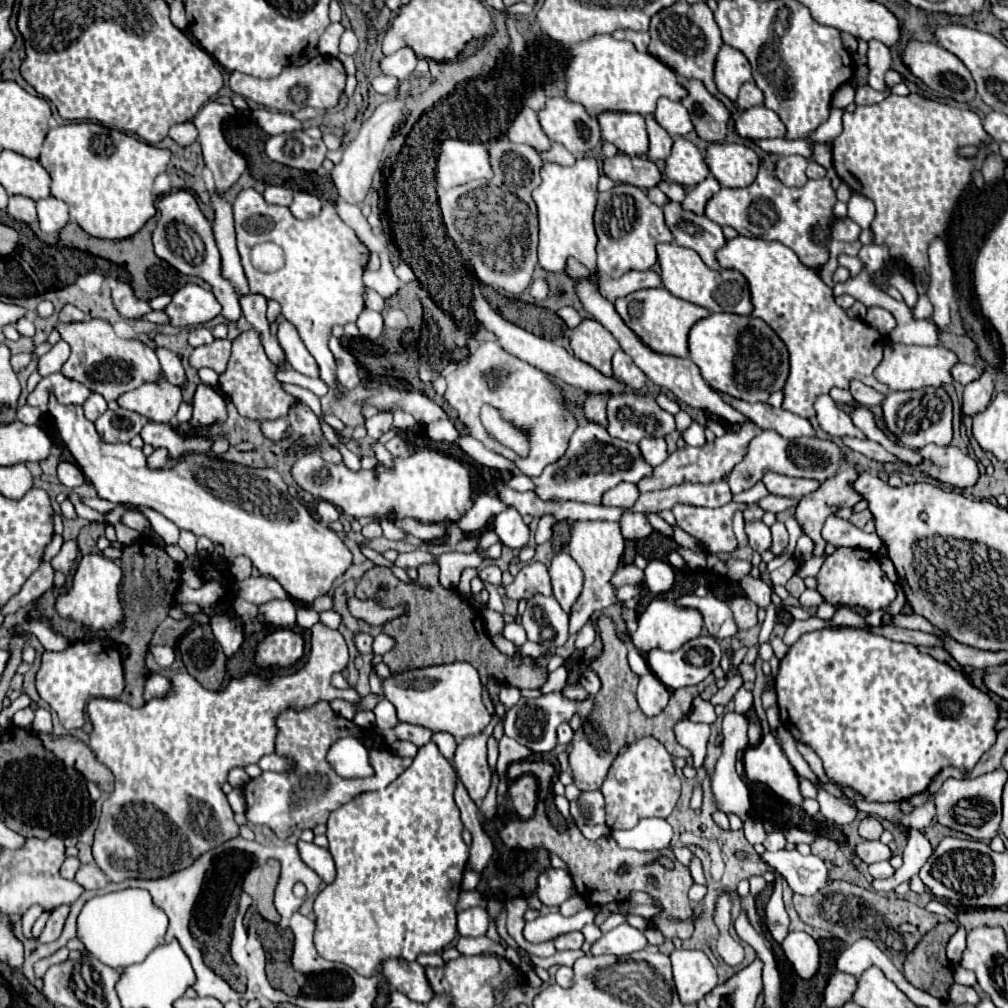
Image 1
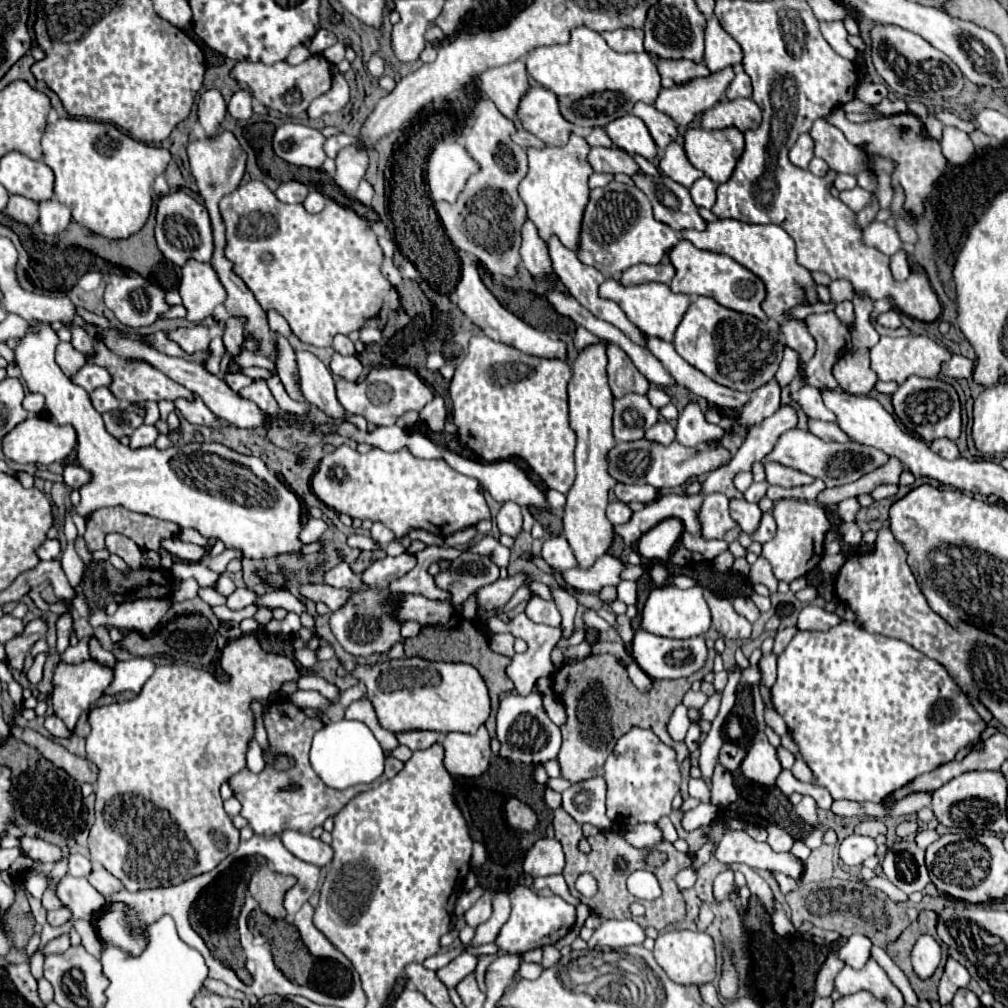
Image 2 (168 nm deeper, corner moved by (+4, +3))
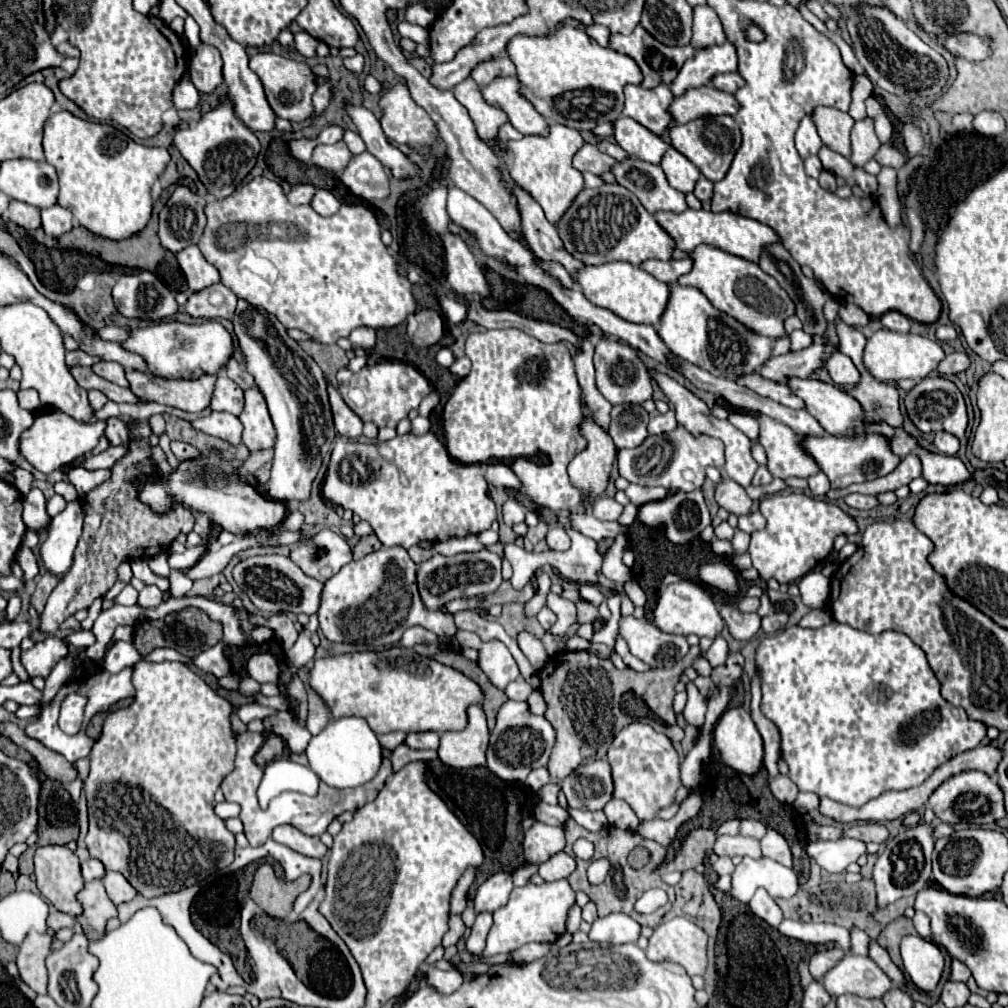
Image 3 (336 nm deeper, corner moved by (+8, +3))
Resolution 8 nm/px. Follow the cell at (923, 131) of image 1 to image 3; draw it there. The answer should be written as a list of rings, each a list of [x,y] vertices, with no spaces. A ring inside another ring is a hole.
[[[818,106],[812,110],[810,118],[814,120],[818,128],[818,136],[826,146],[846,156],[851,156],[850,130],[852,130],[852,118],[848,112],[842,112],[838,108]]]

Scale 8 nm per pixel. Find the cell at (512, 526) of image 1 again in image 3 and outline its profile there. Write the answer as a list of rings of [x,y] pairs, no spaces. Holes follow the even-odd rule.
[[[508,498],[502,506],[502,516],[504,516],[506,526],[514,526],[518,522],[524,522],[524,514],[526,514],[526,508],[516,498]]]

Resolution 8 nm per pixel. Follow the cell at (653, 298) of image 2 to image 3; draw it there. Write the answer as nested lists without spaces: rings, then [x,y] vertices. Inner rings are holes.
[[[606,262],[600,266],[584,266],[578,272],[576,282],[592,304],[598,304],[600,308],[606,308],[606,310],[614,312],[616,316],[622,316],[624,320],[634,322],[634,324],[656,326],[660,322],[660,318],[666,310],[668,298],[670,298],[668,284],[656,280],[642,268],[632,266],[628,262]]]

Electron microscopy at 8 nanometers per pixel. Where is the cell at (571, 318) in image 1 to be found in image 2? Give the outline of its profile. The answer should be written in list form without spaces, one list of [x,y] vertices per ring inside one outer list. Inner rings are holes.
[[[578,326],[576,336],[574,336],[574,346],[576,346],[576,350],[580,352],[580,350],[584,350],[584,348],[588,348],[588,346],[594,346],[594,344],[600,344],[600,338],[596,338],[594,334],[590,334],[586,328]]]

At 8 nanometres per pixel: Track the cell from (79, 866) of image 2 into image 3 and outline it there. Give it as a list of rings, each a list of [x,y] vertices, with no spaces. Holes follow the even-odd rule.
[[[86,860],[82,862],[82,878],[88,882],[88,880],[94,880],[94,878],[102,878],[104,876],[104,866],[100,860]]]

